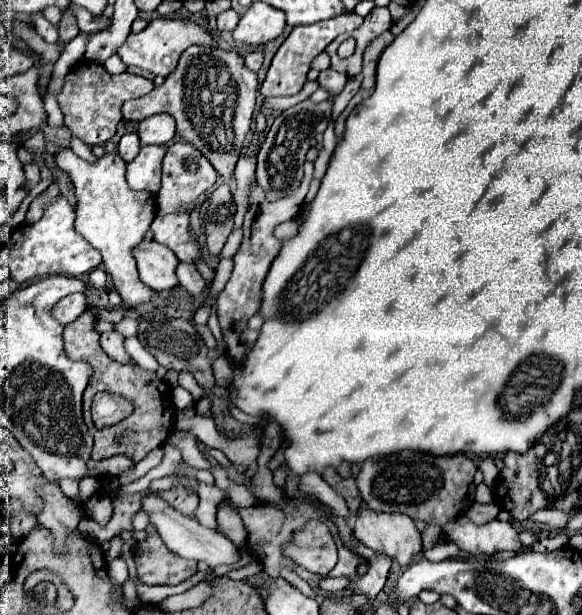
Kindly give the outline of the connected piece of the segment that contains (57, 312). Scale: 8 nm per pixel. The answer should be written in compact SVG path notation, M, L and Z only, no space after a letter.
M74 293L74 295L66 295L66 297L62 297L52 309L50 309L50 313L52 313L52 317L56 319L56 321L60 321L62 325L68 325L68 323L72 323L72 321L76 321L84 311L86 311L86 297L84 297L84 293Z

